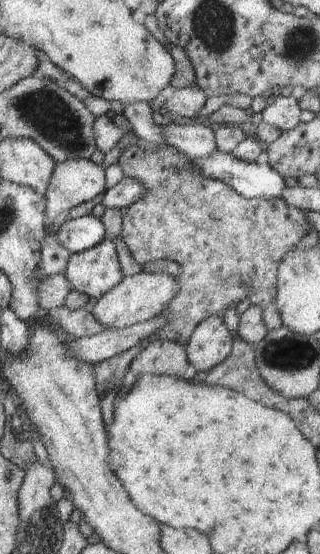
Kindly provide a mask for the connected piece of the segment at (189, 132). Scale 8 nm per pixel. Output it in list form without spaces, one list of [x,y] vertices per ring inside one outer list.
[[[170,124],[162,126],[164,138],[168,145],[175,147],[188,159],[200,160],[210,156],[214,150],[218,150],[214,132],[209,124]]]

